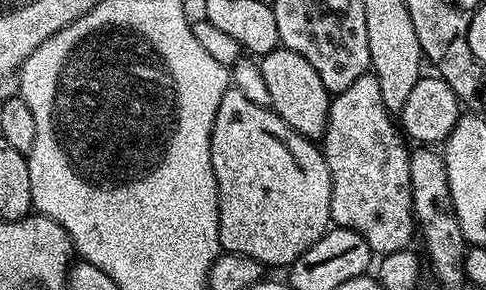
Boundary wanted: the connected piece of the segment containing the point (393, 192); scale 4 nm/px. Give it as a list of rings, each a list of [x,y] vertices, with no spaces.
[[[392,148],[392,156],[339,156],[334,150],[327,153],[327,168],[332,178],[329,211],[336,212],[339,225],[359,233],[373,253],[392,255],[407,245],[406,233],[414,220],[409,160],[406,148]]]

